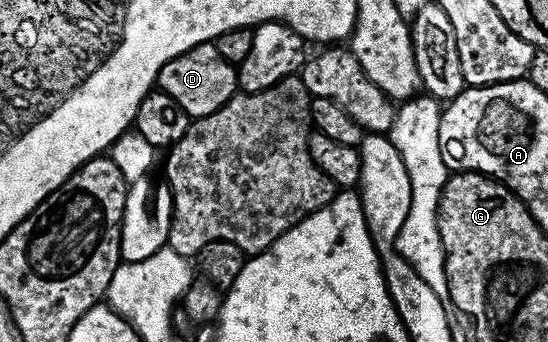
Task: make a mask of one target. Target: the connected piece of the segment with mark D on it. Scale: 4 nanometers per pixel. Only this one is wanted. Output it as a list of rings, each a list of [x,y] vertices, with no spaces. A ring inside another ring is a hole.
[[[214,42],[202,43],[170,61],[159,70],[158,90],[164,91],[192,120],[213,114],[237,95],[237,71],[221,53],[217,53]]]

